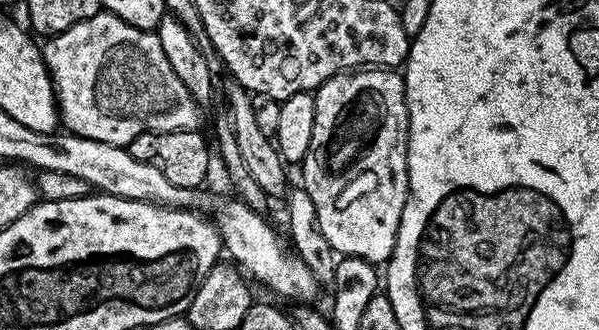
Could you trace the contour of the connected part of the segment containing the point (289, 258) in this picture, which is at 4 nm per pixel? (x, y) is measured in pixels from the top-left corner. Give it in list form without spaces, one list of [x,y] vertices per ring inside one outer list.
[[[235,196],[222,199],[213,208],[212,214],[210,213],[211,221],[220,233],[220,240],[227,257],[239,266],[241,271],[247,272],[253,279],[256,277],[262,285],[269,286],[280,298],[293,298],[293,303],[296,304],[311,303],[313,301],[311,298],[318,289],[316,277],[296,253],[289,252],[286,246],[284,251],[279,236],[264,217],[261,211],[252,210]]]

